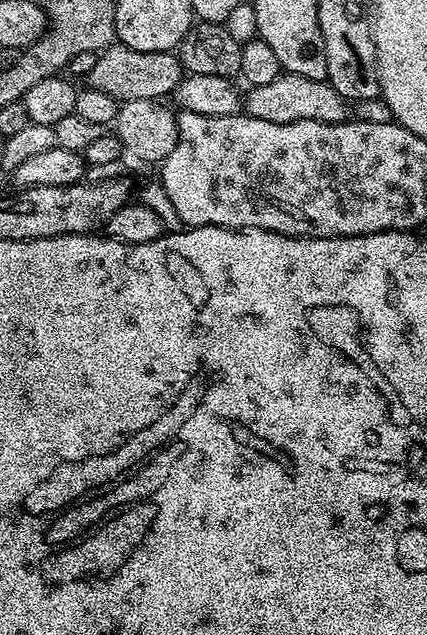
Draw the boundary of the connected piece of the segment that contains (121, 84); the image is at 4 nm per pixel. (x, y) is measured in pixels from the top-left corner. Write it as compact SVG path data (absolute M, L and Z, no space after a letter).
M115 41L97 54L96 65L84 77L85 82L92 89L100 89L100 93L108 93L108 97L122 103L145 99L165 100L173 96L184 74L182 62L174 51L137 51Z

